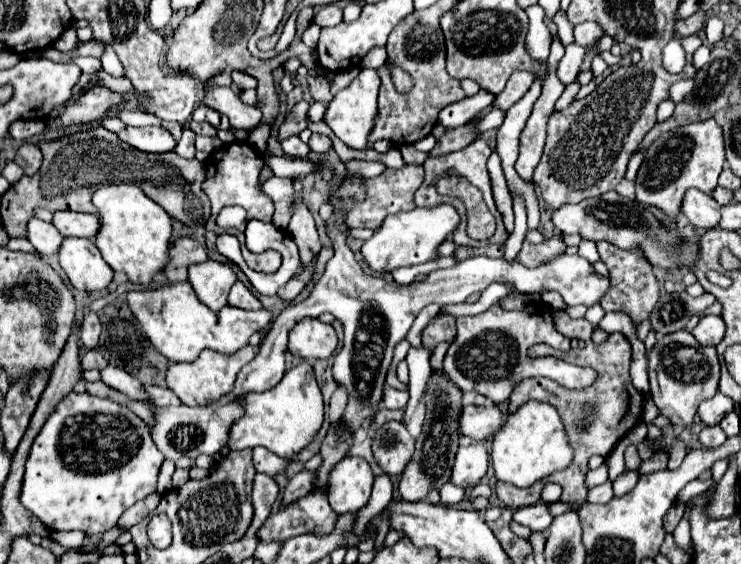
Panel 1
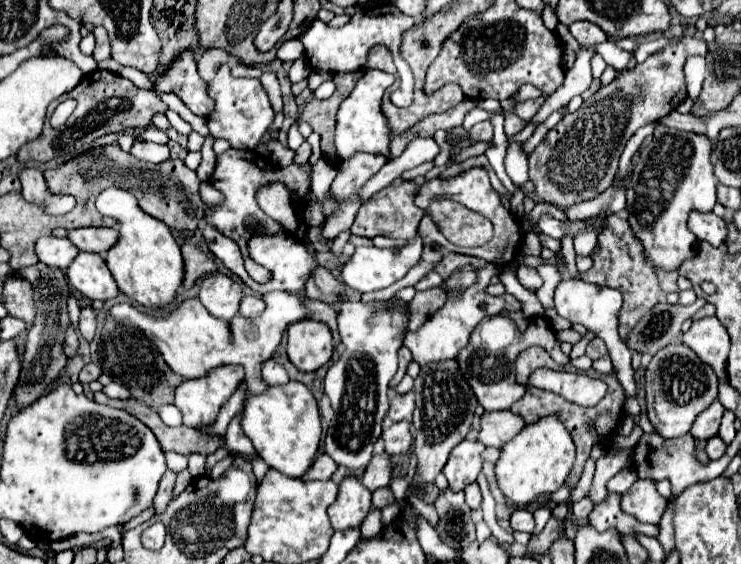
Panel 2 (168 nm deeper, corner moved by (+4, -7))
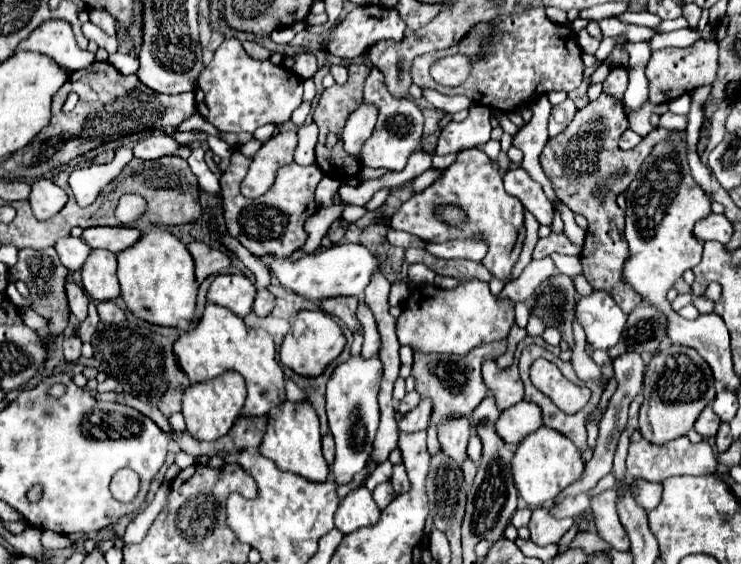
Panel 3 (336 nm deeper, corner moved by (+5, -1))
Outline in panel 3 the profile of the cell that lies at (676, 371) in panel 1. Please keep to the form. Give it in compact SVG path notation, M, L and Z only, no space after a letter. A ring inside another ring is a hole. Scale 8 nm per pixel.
M671 346L653 356L645 372L645 400L639 412L639 432L651 444L661 446L663 442L685 436L701 410L709 406L715 398L715 380L707 362L687 346Z

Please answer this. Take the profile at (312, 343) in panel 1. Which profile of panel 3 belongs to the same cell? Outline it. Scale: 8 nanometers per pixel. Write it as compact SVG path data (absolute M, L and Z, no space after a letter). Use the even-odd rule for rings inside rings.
M303 310L299 312L293 320L291 320L291 328L287 332L287 336L283 338L281 342L281 350L279 350L279 360L291 368L293 372L301 374L301 376L309 376L309 378L315 378L315 376L321 376L325 372L325 368L335 360L339 358L339 354L343 352L345 348L345 334L343 330L339 328L339 324L329 316L325 314L323 310Z

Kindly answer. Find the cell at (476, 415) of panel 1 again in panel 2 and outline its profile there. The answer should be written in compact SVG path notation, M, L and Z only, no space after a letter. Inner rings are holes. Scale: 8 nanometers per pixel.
M510 410L502 412L484 412L478 420L478 436L476 440L484 446L502 448L506 442L510 442L526 422L520 416L514 416Z

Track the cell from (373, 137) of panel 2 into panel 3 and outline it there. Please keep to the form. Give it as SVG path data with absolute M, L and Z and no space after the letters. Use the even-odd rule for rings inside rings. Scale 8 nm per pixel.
M373 68L367 82L365 82L365 90L363 90L363 98L365 102L371 102L379 108L379 122L375 132L371 134L371 138L365 142L365 146L361 148L361 160L363 166L369 168L385 168L385 170L393 170L399 172L407 166L407 160L413 152L417 152L421 148L421 136L423 136L423 112L421 108L411 100L411 98L395 98L389 94L385 82L383 82L383 74L381 70ZM401 118L401 124L395 126L391 124L391 120Z

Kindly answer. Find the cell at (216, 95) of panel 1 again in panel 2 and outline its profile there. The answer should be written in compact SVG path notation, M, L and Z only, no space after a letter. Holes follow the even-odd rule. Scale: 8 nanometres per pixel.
M190 52L180 54L172 66L154 80L160 92L176 92L178 98L202 118L214 112L214 100L208 96L208 84L198 76L194 56Z

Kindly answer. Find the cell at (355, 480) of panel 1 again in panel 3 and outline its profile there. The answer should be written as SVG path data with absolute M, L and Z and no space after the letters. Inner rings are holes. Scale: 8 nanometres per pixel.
M363 488L351 490L339 504L339 510L335 514L335 528L343 534L351 534L359 528L373 526L373 522L379 520L381 508L375 504L371 492Z

